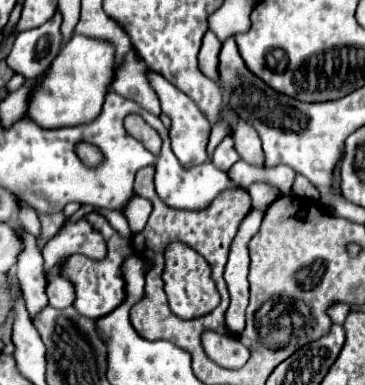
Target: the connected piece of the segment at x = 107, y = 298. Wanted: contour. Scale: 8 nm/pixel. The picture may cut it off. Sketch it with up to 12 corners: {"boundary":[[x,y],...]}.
{"boundary":[[85,214],[105,236],[103,262],[69,256],[63,278],[73,308],[101,318],[125,300],[121,262],[133,254],[105,216]]}

